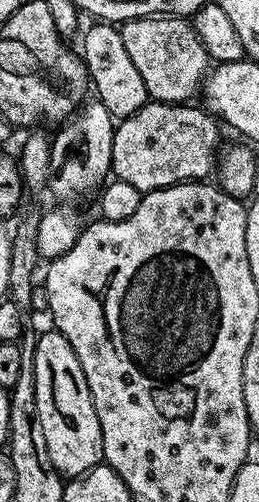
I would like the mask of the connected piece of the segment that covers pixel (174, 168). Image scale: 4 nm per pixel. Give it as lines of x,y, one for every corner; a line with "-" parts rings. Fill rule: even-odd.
167,102
145,103
139,112
130,118
120,119
113,132
113,178
123,180
127,184
135,184
143,192
161,190
164,186
175,186
178,182
205,180
215,170
215,159
219,154
217,146
217,126
212,114
204,109
196,110
193,104
170,104

